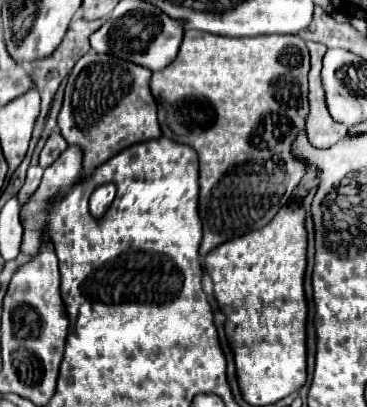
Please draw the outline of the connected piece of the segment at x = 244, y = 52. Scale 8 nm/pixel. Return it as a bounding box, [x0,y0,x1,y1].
[150,29,310,257]

